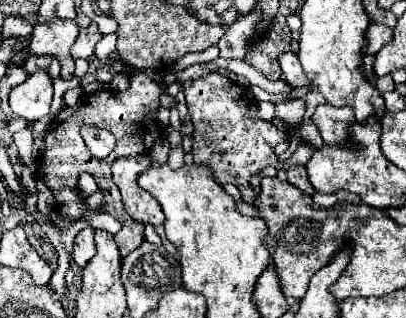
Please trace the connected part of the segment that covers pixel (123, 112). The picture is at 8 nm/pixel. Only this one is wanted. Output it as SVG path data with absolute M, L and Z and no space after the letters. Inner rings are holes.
M143 73L133 75L131 77L131 87L123 93L113 91L113 89L85 93L75 107L65 107L49 123L47 133L45 133L45 151L39 157L39 175L45 181L45 185L55 191L55 199L57 199L57 207L59 207L61 215L67 215L67 217L73 217L73 219L83 217L85 207L83 207L83 199L79 197L77 179L79 179L81 171L88 172L94 177L99 189L105 195L103 205L107 205L109 215L117 217L123 223L123 233L115 235L115 241L117 241L123 257L143 243L143 225L139 221L127 217L127 211L123 209L123 203L121 203L121 193L115 187L110 168L113 161L119 157L147 153L153 147L153 141L157 137L161 137L161 129L155 123L155 117L149 113L149 109L155 107L153 97L157 97L157 107L159 107L159 95L161 95L161 87ZM84 125L95 125L111 131L113 137L116 137L117 140L113 153L110 153L104 160L89 160L89 151L87 151L85 141L81 139L81 133L79 133Z

